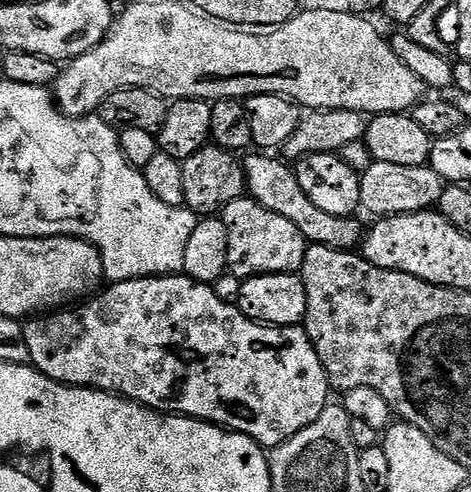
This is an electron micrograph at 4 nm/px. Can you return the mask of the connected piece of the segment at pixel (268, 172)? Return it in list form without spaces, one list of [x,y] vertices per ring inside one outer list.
[[[255,154],[259,156],[248,155],[242,161],[243,173],[247,179],[246,195],[257,201],[261,206],[265,206],[269,210],[273,210],[273,214],[281,214],[281,218],[289,218],[289,222],[293,222],[293,226],[297,226],[297,230],[301,230],[301,234],[307,239],[308,245],[320,244],[321,246],[329,246],[330,248],[339,248],[343,252],[350,252],[360,247],[361,241],[365,235],[364,225],[358,224],[355,216],[338,216],[337,214],[325,214],[325,210],[318,209],[313,206],[313,202],[309,202],[309,198],[305,198],[305,192],[301,190],[301,184],[297,182],[294,171],[282,159],[276,158],[271,154]]]

